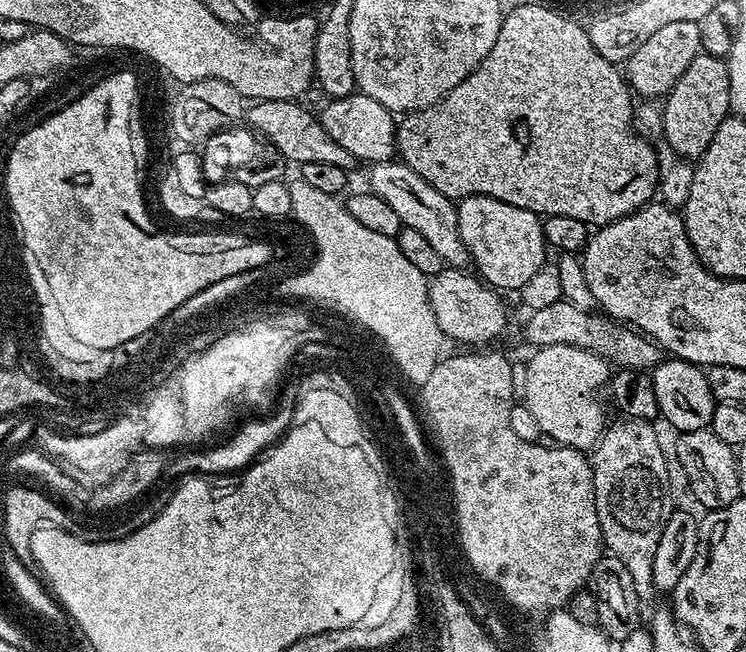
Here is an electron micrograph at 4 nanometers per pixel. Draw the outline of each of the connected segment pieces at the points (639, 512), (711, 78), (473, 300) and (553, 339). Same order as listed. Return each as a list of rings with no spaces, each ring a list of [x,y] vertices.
[[[647,420],[619,421],[607,429],[591,453],[592,477],[597,488],[596,509],[602,544],[618,557],[634,578],[641,601],[654,596],[654,550],[662,538],[664,524],[672,517],[672,488],[668,485],[668,460],[660,436]]]
[[[699,55],[686,66],[686,74],[678,78],[662,104],[664,126],[662,140],[665,140],[667,151],[679,156],[681,160],[695,162],[710,146],[718,126],[730,114],[730,78],[728,65],[719,56]]]
[[[444,266],[436,276],[431,277],[428,285],[430,310],[449,341],[470,344],[466,346],[484,346],[487,340],[494,339],[507,326],[508,312],[500,301],[501,293],[497,289],[468,274],[459,268]]]
[[[563,298],[551,306],[542,306],[542,310],[532,312],[529,317],[528,325],[524,328],[524,336],[537,349],[548,344],[569,344],[596,352],[601,359],[617,369],[633,368],[639,372],[655,368],[662,359],[660,345],[643,332],[638,332],[635,328],[596,310],[583,313]]]

